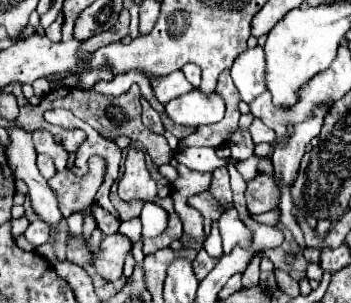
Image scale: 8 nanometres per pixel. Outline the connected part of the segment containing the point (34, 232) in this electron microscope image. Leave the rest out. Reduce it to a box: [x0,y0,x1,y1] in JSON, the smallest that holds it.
[26,221,50,245]

